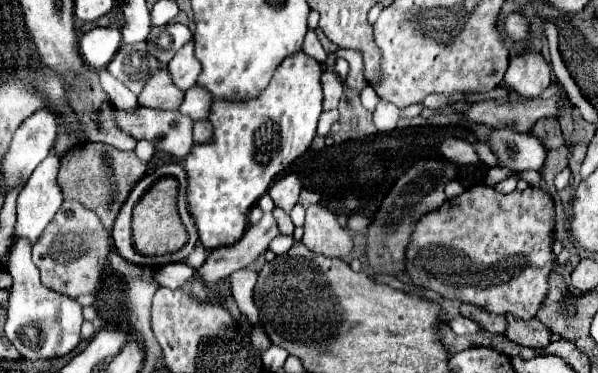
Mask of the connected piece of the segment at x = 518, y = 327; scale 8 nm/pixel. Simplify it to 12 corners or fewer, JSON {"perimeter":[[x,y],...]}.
{"perimeter":[[508,314],[506,338],[546,348],[550,330],[538,318],[528,322]]}

